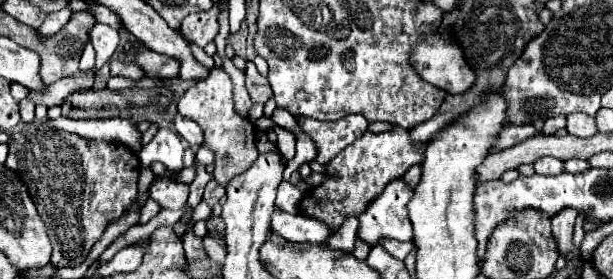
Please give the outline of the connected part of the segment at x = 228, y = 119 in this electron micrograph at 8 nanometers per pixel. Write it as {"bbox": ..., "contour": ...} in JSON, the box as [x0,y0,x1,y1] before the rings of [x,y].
{"bbox":[177,67,257,185],"contour":[[[215,67],[211,69],[211,77],[207,77],[207,81],[191,83],[187,93],[177,103],[177,109],[179,109],[179,115],[195,121],[203,129],[205,145],[209,145],[215,151],[217,155],[215,171],[213,171],[215,181],[219,181],[221,185],[227,185],[227,181],[231,181],[235,173],[243,173],[243,169],[249,169],[251,161],[255,161],[257,149],[255,149],[255,141],[251,139],[251,125],[245,121],[245,117],[241,117],[235,111],[233,83],[223,69]]]}

